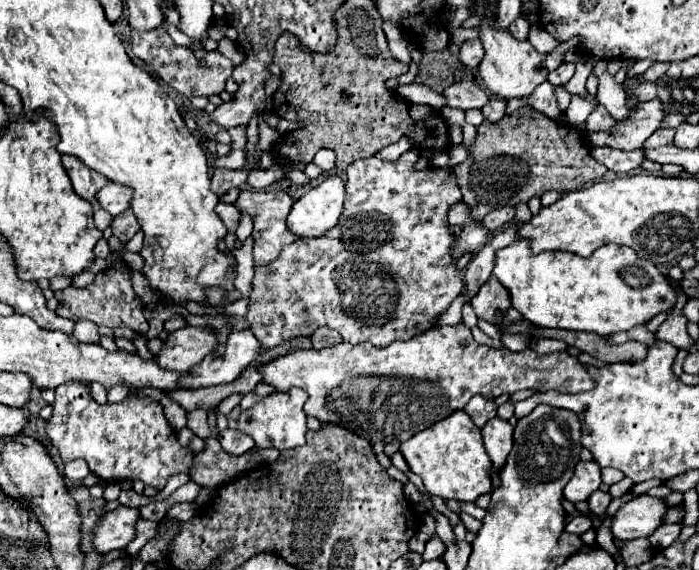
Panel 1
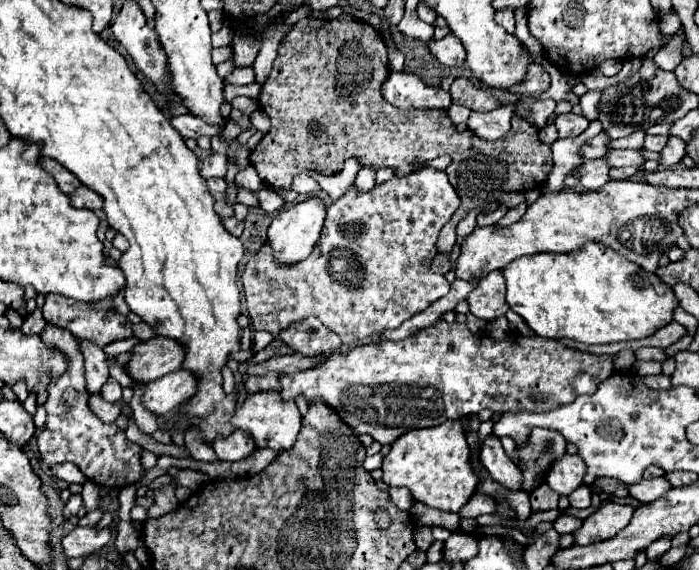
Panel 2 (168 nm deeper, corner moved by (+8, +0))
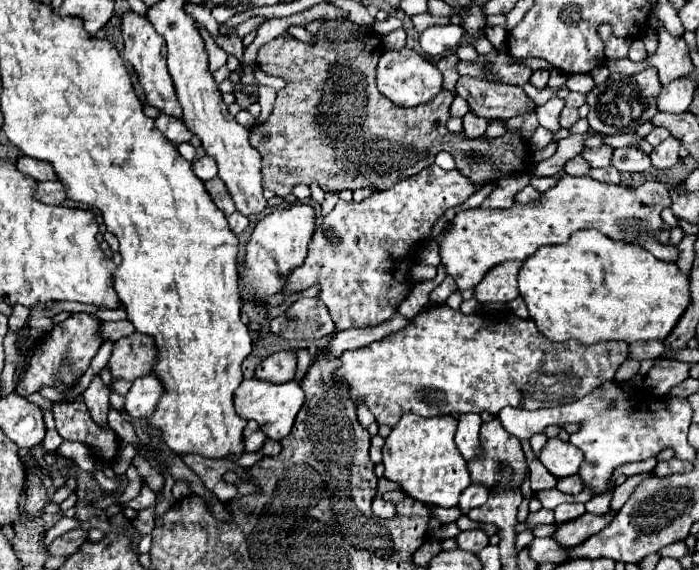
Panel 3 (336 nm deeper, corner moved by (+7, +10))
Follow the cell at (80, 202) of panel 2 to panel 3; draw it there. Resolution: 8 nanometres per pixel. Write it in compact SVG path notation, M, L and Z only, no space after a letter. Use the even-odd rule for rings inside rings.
M39 181L37 187L35 187L35 193L33 197L37 201L43 201L47 205L61 205L65 199L67 199L67 193L63 191L65 187L59 185L59 181Z

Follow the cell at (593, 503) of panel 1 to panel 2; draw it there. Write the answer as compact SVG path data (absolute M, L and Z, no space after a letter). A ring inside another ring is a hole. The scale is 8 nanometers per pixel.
M582 485L578 487L568 499L570 499L570 505L576 507L576 509L584 509L584 507L590 507L590 497L592 497L592 491L588 485Z

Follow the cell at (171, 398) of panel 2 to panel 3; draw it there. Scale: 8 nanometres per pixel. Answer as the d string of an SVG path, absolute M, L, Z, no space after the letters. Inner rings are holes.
M155 375L139 377L133 381L133 387L125 395L123 411L133 419L147 419L155 409L161 393L163 393L163 385Z

